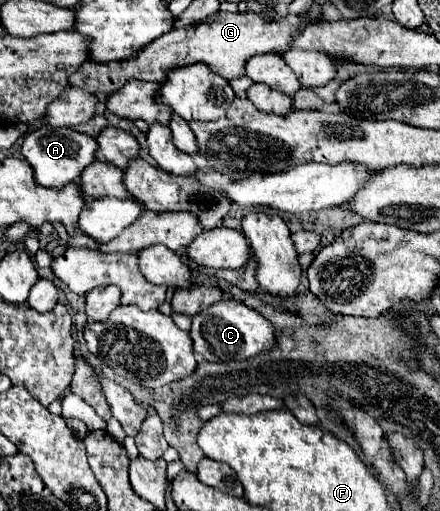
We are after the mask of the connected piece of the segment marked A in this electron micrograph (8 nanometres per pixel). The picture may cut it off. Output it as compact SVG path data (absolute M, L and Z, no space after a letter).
M40 126L32 130L22 144L22 154L34 168L34 178L38 180L38 184L52 190L62 190L66 184L74 182L88 164L96 162L96 150L98 142L92 136L72 128L54 126Z

